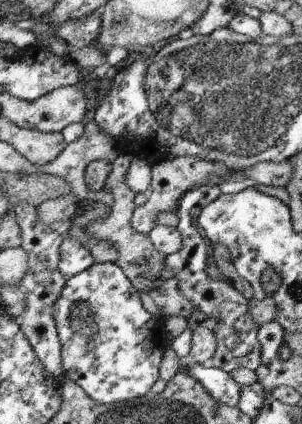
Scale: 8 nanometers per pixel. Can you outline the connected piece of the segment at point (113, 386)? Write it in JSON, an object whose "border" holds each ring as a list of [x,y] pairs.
{"border":[[[94,263],[88,270],[68,277],[52,316],[61,342],[63,374],[79,384],[92,400],[104,405],[142,398],[160,378],[160,365],[169,345],[165,324],[144,308],[140,291],[116,263]]]}

